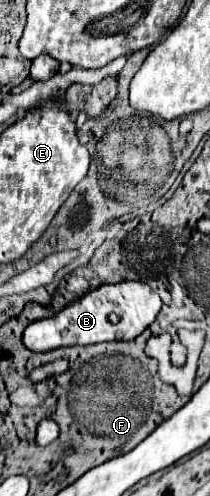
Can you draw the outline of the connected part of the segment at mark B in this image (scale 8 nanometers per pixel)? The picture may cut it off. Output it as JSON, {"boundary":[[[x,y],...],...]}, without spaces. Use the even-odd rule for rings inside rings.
{"boundary":[[[118,282],[118,284],[104,284],[96,290],[86,292],[74,304],[68,304],[52,318],[42,318],[32,322],[24,330],[24,344],[30,350],[46,352],[60,346],[74,346],[74,344],[96,344],[96,342],[118,342],[118,340],[134,340],[140,336],[158,316],[162,304],[160,296],[144,282]],[[110,314],[118,314],[118,322],[112,324],[108,320]]]}

